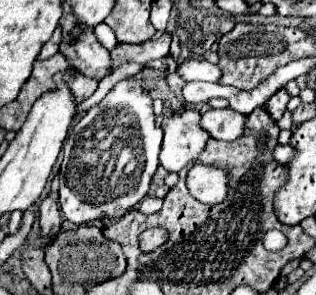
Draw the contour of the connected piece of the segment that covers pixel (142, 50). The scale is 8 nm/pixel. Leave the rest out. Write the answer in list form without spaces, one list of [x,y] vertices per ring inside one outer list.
[[[165,33],[157,41],[153,39],[153,41],[147,41],[143,45],[117,43],[115,49],[111,51],[111,65],[109,65],[111,69],[109,69],[109,73],[113,73],[123,63],[139,63],[139,65],[145,65],[149,61],[163,59],[169,53],[169,43],[171,43],[171,35],[169,33]]]

